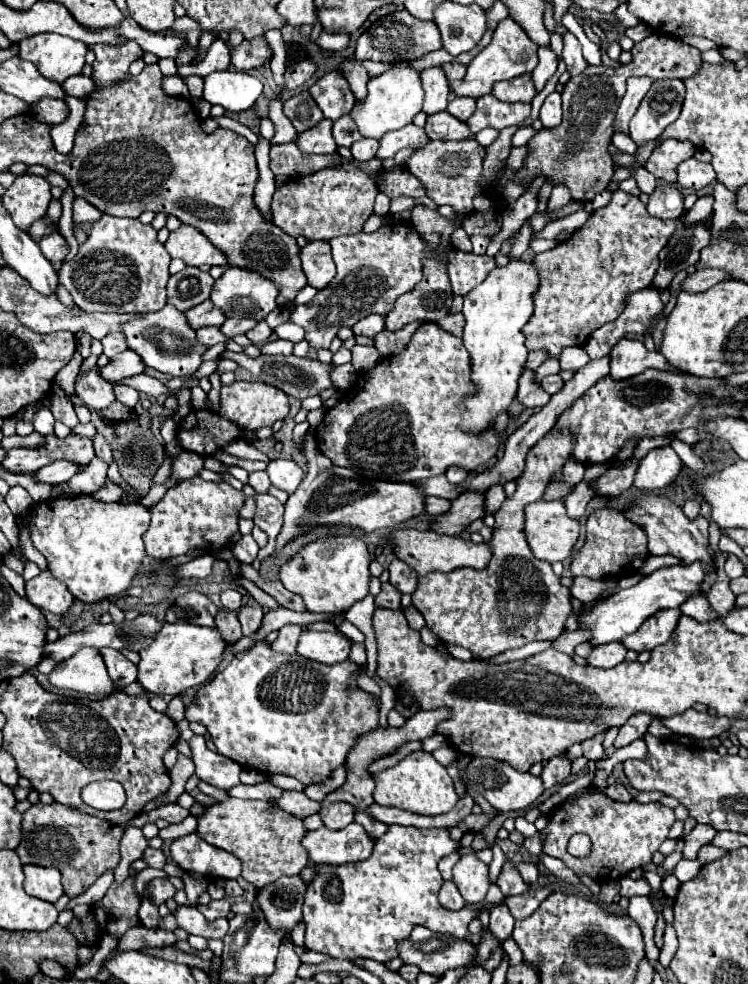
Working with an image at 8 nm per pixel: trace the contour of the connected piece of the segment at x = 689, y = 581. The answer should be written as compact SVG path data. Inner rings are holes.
M694 561L690 565L672 565L672 567L662 567L656 569L654 573L642 577L634 587L622 589L616 595L596 603L590 611L580 613L578 623L580 627L588 627L592 631L590 645L600 645L600 643L610 643L610 641L620 641L622 637L634 633L646 619L650 619L654 613L662 609L678 609L684 601L688 601L692 595L702 593L698 585L702 585L702 577L710 573L710 569L718 569L716 561L710 565L702 565L702 561Z

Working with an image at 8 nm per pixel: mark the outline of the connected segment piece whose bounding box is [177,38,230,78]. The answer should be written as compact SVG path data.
M220 38L214 40L207 51L206 57L197 65L185 64L178 67L178 75L185 78L189 75L205 77L214 71L227 70L230 65L230 51L227 44Z

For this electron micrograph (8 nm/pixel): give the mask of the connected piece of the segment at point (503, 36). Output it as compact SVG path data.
M506 17L498 23L494 35L492 35L492 41L488 47L484 47L468 65L468 73L462 81L454 81L450 83L450 89L456 97L482 97L482 95L488 95L492 93L492 87L494 83L498 81L506 81L506 79L512 79L516 75L524 75L524 73L530 73L534 71L536 63L538 63L538 45L534 45L534 41L530 41L530 37L526 37L524 29L512 19L512 17Z

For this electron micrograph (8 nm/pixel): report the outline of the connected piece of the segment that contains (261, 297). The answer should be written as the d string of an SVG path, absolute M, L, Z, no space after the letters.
M226 267L222 277L214 281L210 299L216 307L220 307L226 313L226 317L254 317L256 321L262 321L272 309L278 307L276 295L278 289L274 287L274 283L266 277L260 277L260 273L238 267Z

